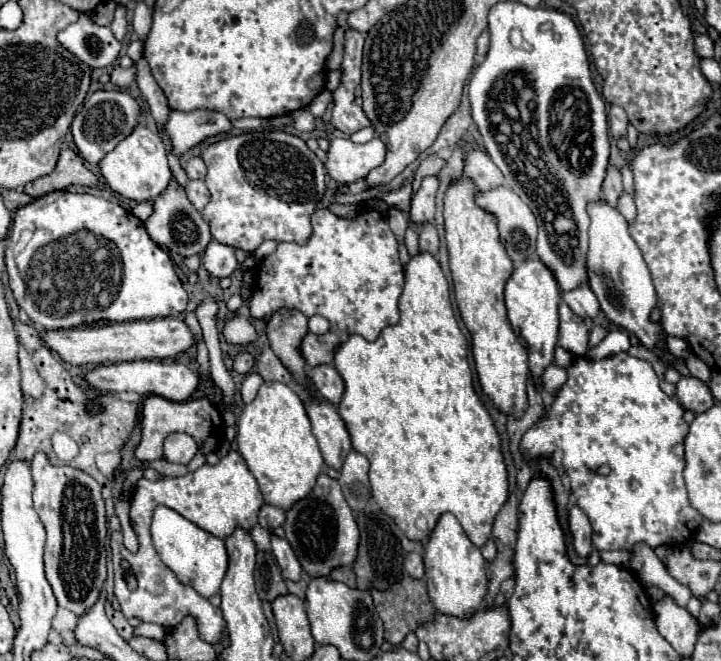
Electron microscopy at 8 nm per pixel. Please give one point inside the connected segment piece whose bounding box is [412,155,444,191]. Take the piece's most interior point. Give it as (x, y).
(432, 164)

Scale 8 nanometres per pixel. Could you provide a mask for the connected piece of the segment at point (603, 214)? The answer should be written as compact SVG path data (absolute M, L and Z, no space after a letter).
M606 199L592 201L592 203L588 203L586 209L592 219L590 245L588 245L588 255L586 255L588 287L598 297L600 309L604 311L606 319L610 323L618 325L620 329L634 333L646 349L654 351L668 367L674 367L682 377L690 377L686 363L668 351L666 333L662 331L662 325L650 319L650 313L656 307L656 291L654 291L646 261L642 259L638 245L634 243L634 239L628 233L626 219L622 217L622 213L618 209L614 209L610 203L606 203Z

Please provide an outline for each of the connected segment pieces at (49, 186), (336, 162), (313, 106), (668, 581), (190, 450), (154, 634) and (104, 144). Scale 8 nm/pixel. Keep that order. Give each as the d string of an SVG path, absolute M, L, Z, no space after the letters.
M62 149L60 151L60 159L56 163L56 169L50 175L44 175L32 183L28 183L24 187L24 191L32 197L42 197L50 191L58 191L58 189L66 189L68 185L88 185L94 187L96 185L96 175L86 169L84 161L80 159L78 153L74 153L72 149Z
M374 137L360 145L350 139L332 139L326 151L326 171L338 183L352 183L364 179L374 167L382 165L386 157L386 145Z
M324 89L324 91L320 91L316 97L314 97L314 101L306 107L314 117L322 117L324 115L324 111L328 109L328 103L332 101L332 93L328 91L328 89Z
M642 543L640 545L634 545L630 569L640 579L642 585L646 585L646 587L650 587L650 585L660 587L680 607L686 607L688 599L692 597L690 589L688 587L682 587L674 577L670 577L670 573L666 571L664 563L656 557L656 553L650 547L642 545Z
M170 433L164 439L164 459L170 463L188 465L188 461L198 453L196 441L186 433Z
M140 623L136 629L134 629L136 635L142 635L142 637L150 637L150 639L158 639L162 641L166 637L166 629L158 623Z
M100 89L96 93L92 93L82 107L76 111L76 117L72 121L72 137L74 143L78 147L78 153L88 161L88 163L100 163L100 159L112 151L116 147L118 141L122 141L126 135L132 133L134 125L138 123L138 103L134 101L134 97L130 97L124 91L106 91Z

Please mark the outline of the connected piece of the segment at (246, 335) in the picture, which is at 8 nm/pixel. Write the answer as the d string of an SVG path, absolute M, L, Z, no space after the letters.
M234 317L226 323L224 327L224 337L228 343L236 343L236 345L248 345L252 341L256 341L256 331L250 325L248 319L244 317Z

